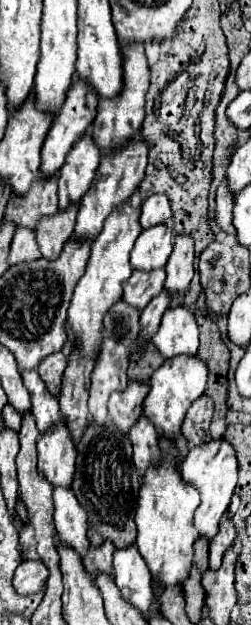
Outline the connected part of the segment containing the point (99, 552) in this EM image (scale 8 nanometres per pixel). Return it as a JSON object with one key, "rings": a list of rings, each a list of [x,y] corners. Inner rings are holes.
{"rings":[[[104,540],[100,546],[90,546],[88,556],[82,558],[86,570],[96,576],[98,572],[108,572],[112,574],[112,554],[114,554],[114,544],[110,540]]]}

